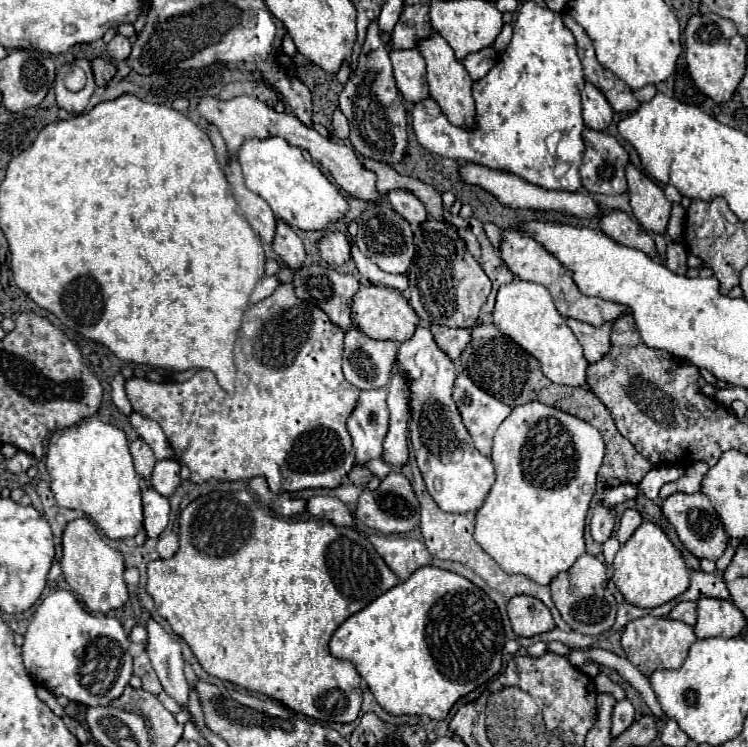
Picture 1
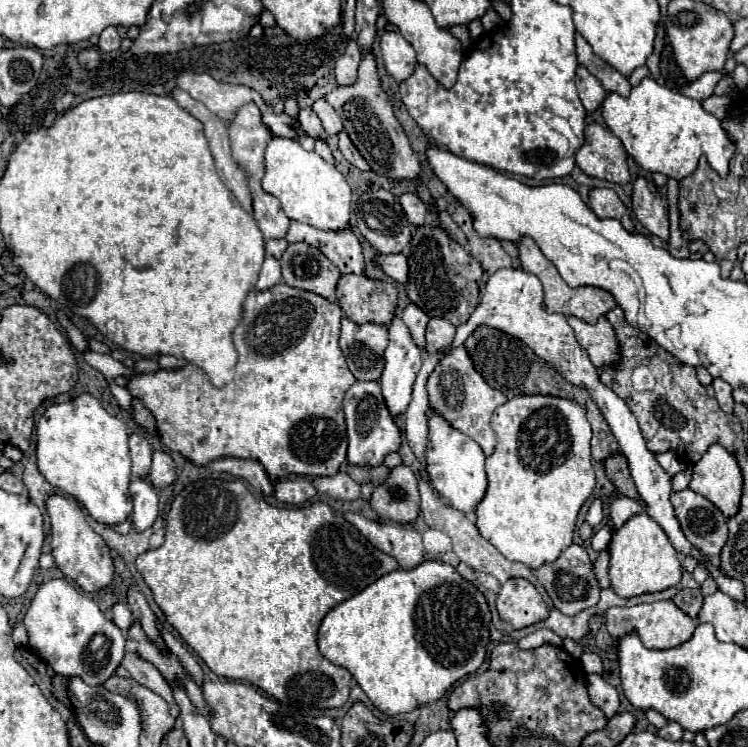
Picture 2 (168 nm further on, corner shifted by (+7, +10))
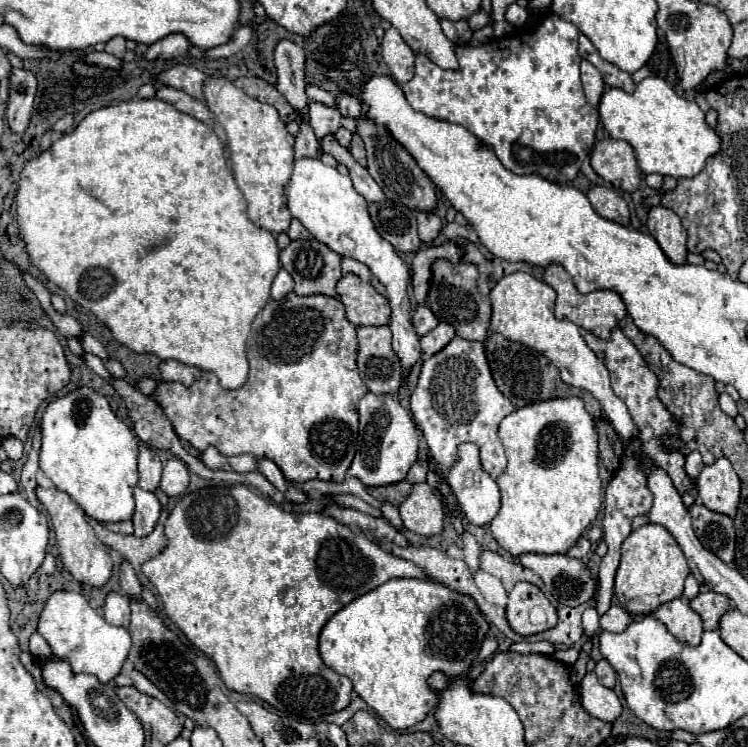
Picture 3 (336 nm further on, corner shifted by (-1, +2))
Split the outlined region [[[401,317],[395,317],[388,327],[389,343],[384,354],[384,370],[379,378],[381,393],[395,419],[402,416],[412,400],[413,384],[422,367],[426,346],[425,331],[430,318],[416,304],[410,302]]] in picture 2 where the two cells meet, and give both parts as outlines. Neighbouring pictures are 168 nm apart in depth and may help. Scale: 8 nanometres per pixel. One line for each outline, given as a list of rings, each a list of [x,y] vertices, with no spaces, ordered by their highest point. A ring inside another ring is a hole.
[[[410,302],[403,311],[404,312],[401,314],[402,322],[408,327],[410,337],[412,337],[416,347],[424,352],[426,346],[425,331],[430,318],[412,302]]]
[[[401,317],[392,319],[392,323],[390,323],[390,327],[388,327],[388,333],[389,343],[384,354],[384,370],[378,381],[390,415],[396,419],[402,416],[410,405],[413,384],[416,381],[418,371],[422,367],[424,352],[420,351],[420,349],[416,347],[416,344],[414,344],[412,337],[410,337],[408,327],[404,325]]]

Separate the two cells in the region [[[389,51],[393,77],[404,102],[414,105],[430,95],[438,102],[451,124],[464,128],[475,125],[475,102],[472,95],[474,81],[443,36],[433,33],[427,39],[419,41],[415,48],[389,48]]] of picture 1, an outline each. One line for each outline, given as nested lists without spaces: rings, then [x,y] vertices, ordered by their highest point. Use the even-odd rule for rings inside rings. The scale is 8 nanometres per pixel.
[[[433,33],[427,39],[419,41],[416,45],[426,63],[426,78],[430,96],[435,99],[443,109],[447,119],[454,126],[471,128],[475,125],[475,102],[472,95],[473,79],[468,76],[462,61],[457,60],[453,48],[439,33]]]
[[[389,48],[393,77],[404,102],[414,105],[430,95],[426,63],[417,48]]]

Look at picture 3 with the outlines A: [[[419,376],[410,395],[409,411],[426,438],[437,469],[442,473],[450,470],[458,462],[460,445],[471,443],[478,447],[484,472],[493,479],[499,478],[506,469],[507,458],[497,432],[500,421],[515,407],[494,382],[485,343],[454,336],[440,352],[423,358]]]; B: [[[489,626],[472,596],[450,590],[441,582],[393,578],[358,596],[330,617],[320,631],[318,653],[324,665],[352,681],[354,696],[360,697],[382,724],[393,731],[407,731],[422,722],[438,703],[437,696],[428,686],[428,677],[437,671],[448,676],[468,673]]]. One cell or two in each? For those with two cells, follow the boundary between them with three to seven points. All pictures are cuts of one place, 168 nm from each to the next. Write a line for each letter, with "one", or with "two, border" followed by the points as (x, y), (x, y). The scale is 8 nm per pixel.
A: one
B: one

